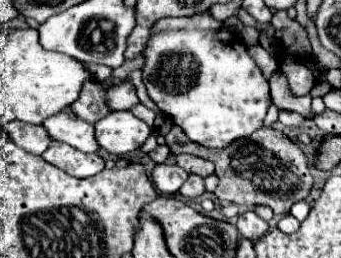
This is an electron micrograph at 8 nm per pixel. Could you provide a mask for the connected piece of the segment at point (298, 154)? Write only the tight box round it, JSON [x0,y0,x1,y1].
[165,126,313,214]

